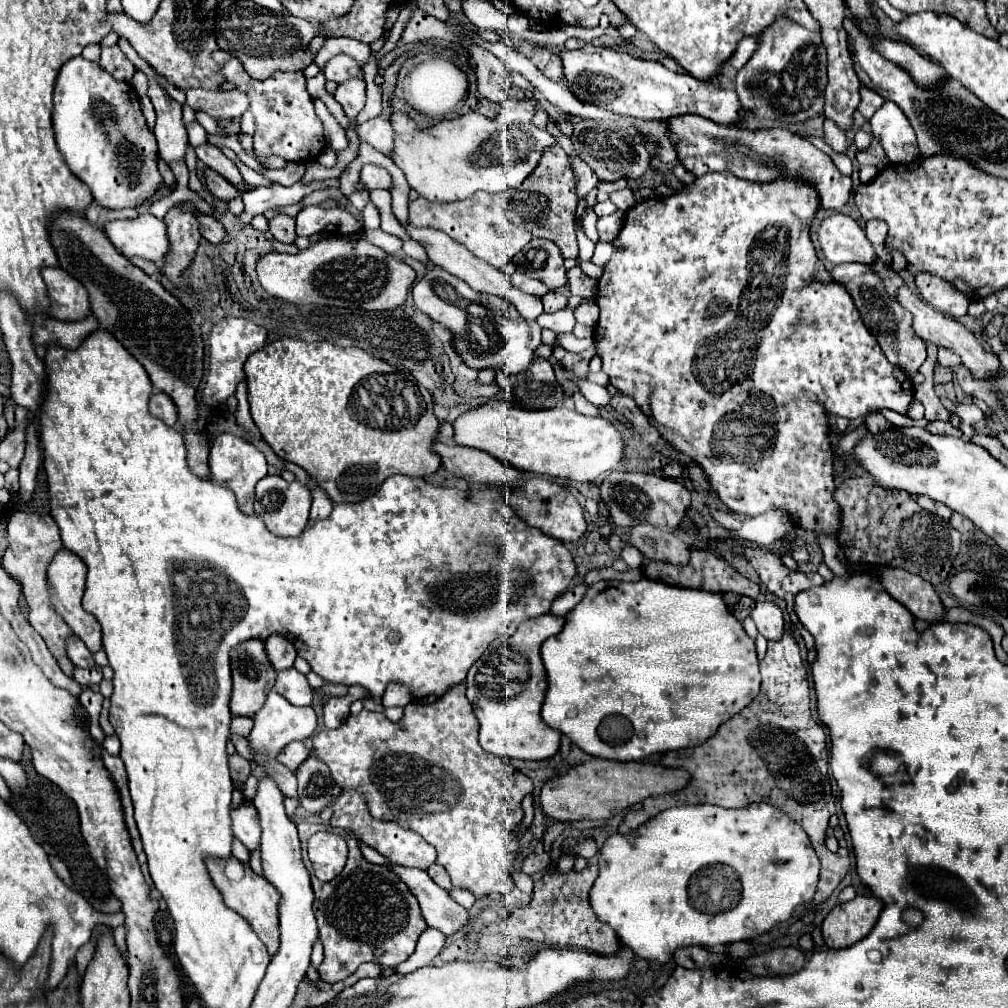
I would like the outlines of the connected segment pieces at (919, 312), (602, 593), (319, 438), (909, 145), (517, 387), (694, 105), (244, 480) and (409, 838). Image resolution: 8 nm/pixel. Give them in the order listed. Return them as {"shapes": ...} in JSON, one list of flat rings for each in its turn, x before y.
{"shapes":[[[907,286,899,288,897,292,897,300,903,308,907,308,911,314,913,314,913,328,915,332,923,338,923,340,929,340,929,342,935,342,937,346,943,346,943,348,949,348,951,352,955,352,963,366,971,372,971,376,975,380,987,380,987,378,997,378,1001,374,1001,366,999,366,999,358,995,352,991,352,989,348,985,348,985,344,969,330,965,328,961,322,957,322,953,316,947,316,939,310,935,310,931,304,927,304,925,300,921,300,921,296,917,296,915,292,911,292]],[[639,580,639,582,597,582,587,588,587,594,583,600,565,616,565,628,559,632,559,636,551,636,541,646,541,658,545,662,545,670,549,674,549,690,545,696,545,704,541,710,543,720,569,736,581,750,587,754,593,754,597,758,607,760,643,760,649,754,667,752,667,750,681,750,703,744,711,734,719,730,727,718,731,718,735,712,743,710,759,692,761,686,761,674,759,674,759,660,755,652,755,642,745,634,741,622,731,614,721,594,705,592,705,590,693,590,693,588,681,588,681,586,669,586,665,582,653,582,653,580]],[[281,338,251,354,243,370,247,376,251,416,261,430,263,440,279,458,307,470,333,502,361,502,367,494,373,496,383,480,393,474,427,478,441,466,441,458,431,452,439,428,439,420,433,414,433,396,429,392,423,394,421,386,409,374,369,356,361,348]],[[887,100,869,120,869,124,873,138,883,146,887,158,893,164,909,164,919,158,915,132,895,102]],[[535,358,531,362,531,366,519,374,509,374,507,370,499,370,497,372,497,384,501,388,501,392,505,392,507,396,503,396,503,400,511,406,519,406,519,408,527,408,527,410,545,410,545,408,555,408,561,400,563,400,563,390,559,388,553,368,545,358]],[[593,44,583,50,561,50,559,56,567,88,581,102,591,102,591,98,597,96,597,100,601,100,601,108,613,114,639,120,669,120,673,116,697,114,723,126,745,118,735,90,725,90,711,82,699,82,689,74,671,72,661,62,633,58,625,52]],[[219,434,211,442,211,454,209,454,209,468,211,476,231,488,237,496,239,510,243,514,253,514,253,498,255,498,255,484,267,476,267,462,265,456,245,438,237,438,233,434]],[[353,788,351,790,341,790,341,794,333,800,333,816,331,816,329,824,337,826,337,828,353,830,355,836,361,842,365,842,367,846,385,854,385,858,393,864,403,864,403,866,413,866,413,868,419,868,419,870,427,870,437,858,435,848,431,844,427,844,417,832,413,832,409,828,403,828,403,826,399,826,397,822,391,822,391,820,373,818,369,814,369,808,367,808,361,792,353,790]]]}

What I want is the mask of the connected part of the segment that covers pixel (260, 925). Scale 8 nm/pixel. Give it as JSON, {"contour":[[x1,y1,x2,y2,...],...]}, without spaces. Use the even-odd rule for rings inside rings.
{"contour":[[207,858,207,872,217,886,217,890,223,894,227,906,241,914,249,926,255,930,255,934,263,940,263,944,269,948,271,956,279,948,279,892,271,882,267,882,263,876,255,874,249,864,239,862,237,858]]}

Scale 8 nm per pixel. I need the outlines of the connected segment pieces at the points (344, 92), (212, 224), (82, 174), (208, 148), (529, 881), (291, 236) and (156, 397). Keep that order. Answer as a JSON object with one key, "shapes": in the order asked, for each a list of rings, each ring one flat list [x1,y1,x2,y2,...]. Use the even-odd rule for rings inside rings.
{"shapes":[[[349,80,349,82,339,84,335,90,335,100,341,104,345,116,353,120,365,106,365,82]],[[197,210,197,222,199,222,201,236,203,236,205,240,209,240,211,244,219,244,219,242,223,242,223,240,225,240,227,232,225,232,225,228,221,226,221,222,219,222,219,220,215,220,213,216,201,214,201,212]],[[75,56,61,66,53,92,53,128,57,146,65,156,71,172,91,188,93,198,101,206,109,210,139,208,161,186,163,178,157,170,157,142,139,108,137,92,131,84,115,80,99,64]],[[205,144,205,146,197,146,195,152,197,152,197,158,199,158,205,166,209,166,209,168,213,168,215,172,223,174,223,178,227,178,229,182,233,182,233,184,245,184,245,180,241,178,237,166,235,166,219,148,215,148,215,146,211,146,211,144]],[[515,870,513,872,513,878,515,878,515,884,517,884,517,888,521,892,525,892,525,894,531,894,533,892,533,876,523,874,521,870]],[[279,214,279,216,271,218,269,220,269,232,279,242,293,244,295,242,295,218,291,218,287,214]],[[153,392,149,400,149,410,153,416,163,420,167,426,173,426,177,422,177,408,171,402,171,398,163,392]]]}

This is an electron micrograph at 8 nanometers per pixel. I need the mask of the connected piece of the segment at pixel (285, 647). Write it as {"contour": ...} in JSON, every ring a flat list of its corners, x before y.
{"contour":[[271,634,265,644,267,644,267,656,275,666,275,670,285,670,293,666,297,652,295,646,283,634]]}

